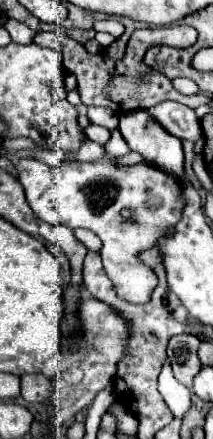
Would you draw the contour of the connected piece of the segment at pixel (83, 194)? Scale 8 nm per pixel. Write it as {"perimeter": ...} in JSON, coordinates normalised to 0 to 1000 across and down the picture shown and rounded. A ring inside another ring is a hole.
{"perimeter":[[[554,296],[526,301],[526,314],[488,337],[507,355],[469,369],[291,369],[272,383],[113,360],[75,374],[85,410],[113,424],[122,456],[178,497],[235,510],[432,524],[479,547],[479,601],[507,633],[535,642],[545,670],[592,688],[676,692],[704,683],[742,633],[638,583],[648,574],[714,565],[779,519],[845,501],[845,483],[864,474],[845,415],[676,369],[610,383],[545,378],[526,364],[601,351],[601,328]],[[573,474],[620,483],[610,506],[563,492]]]}

